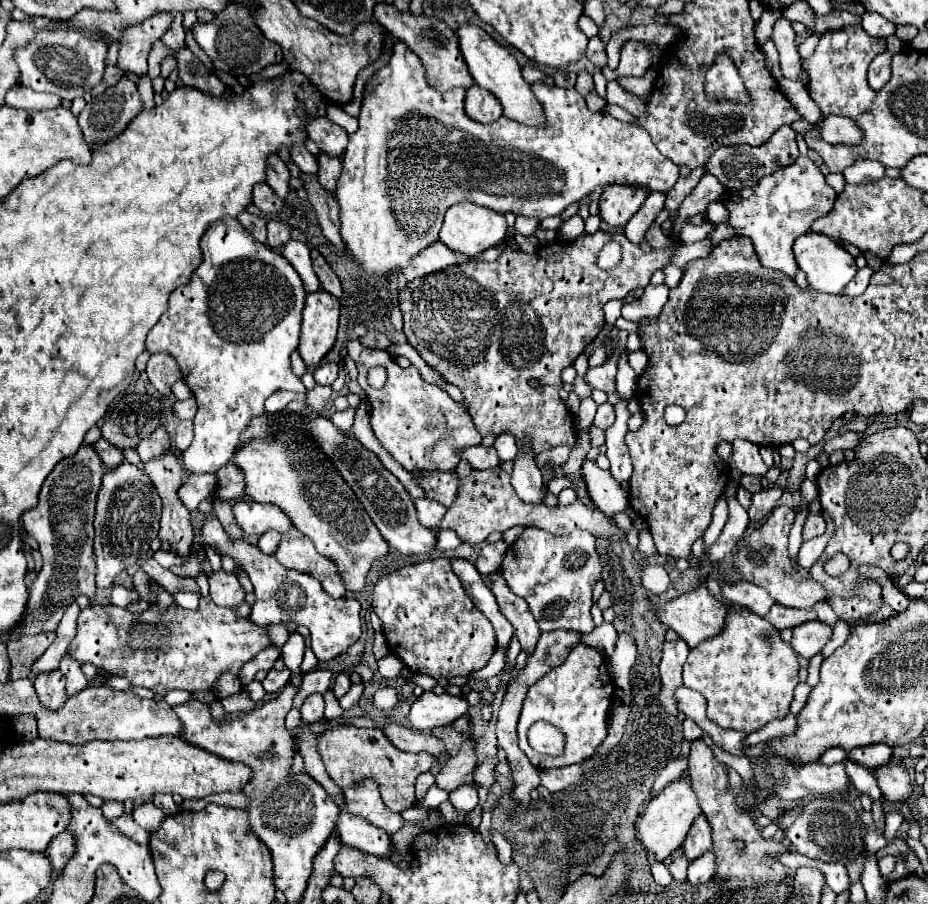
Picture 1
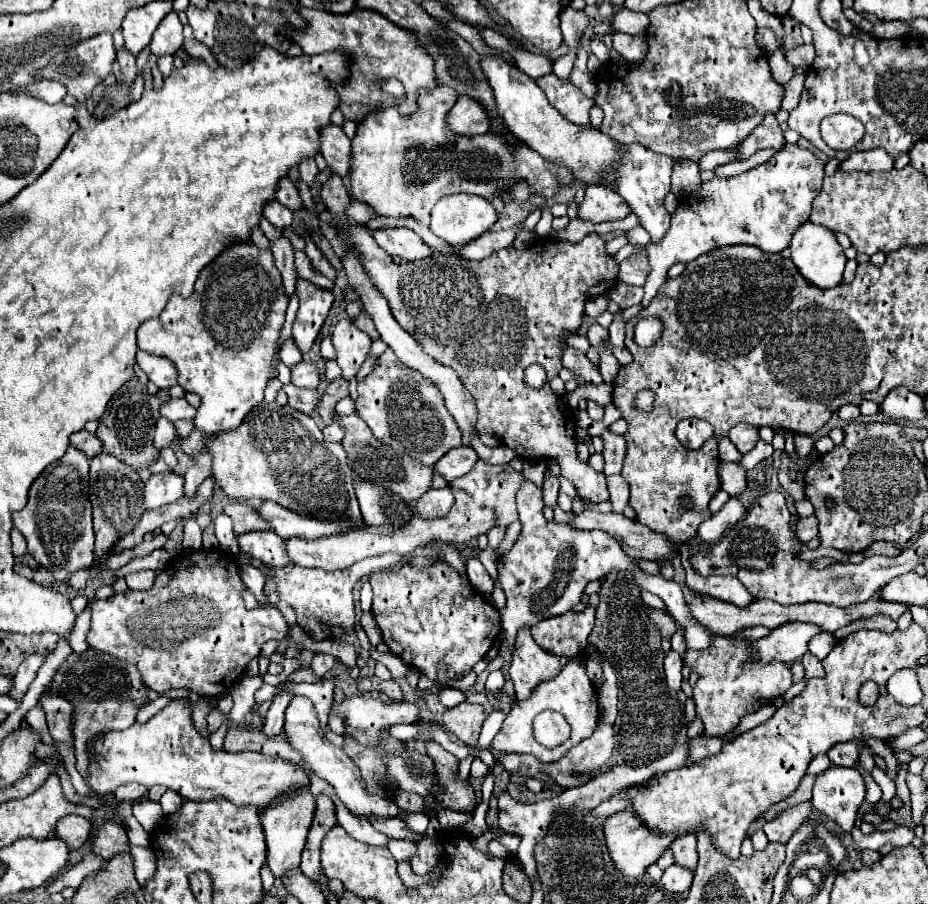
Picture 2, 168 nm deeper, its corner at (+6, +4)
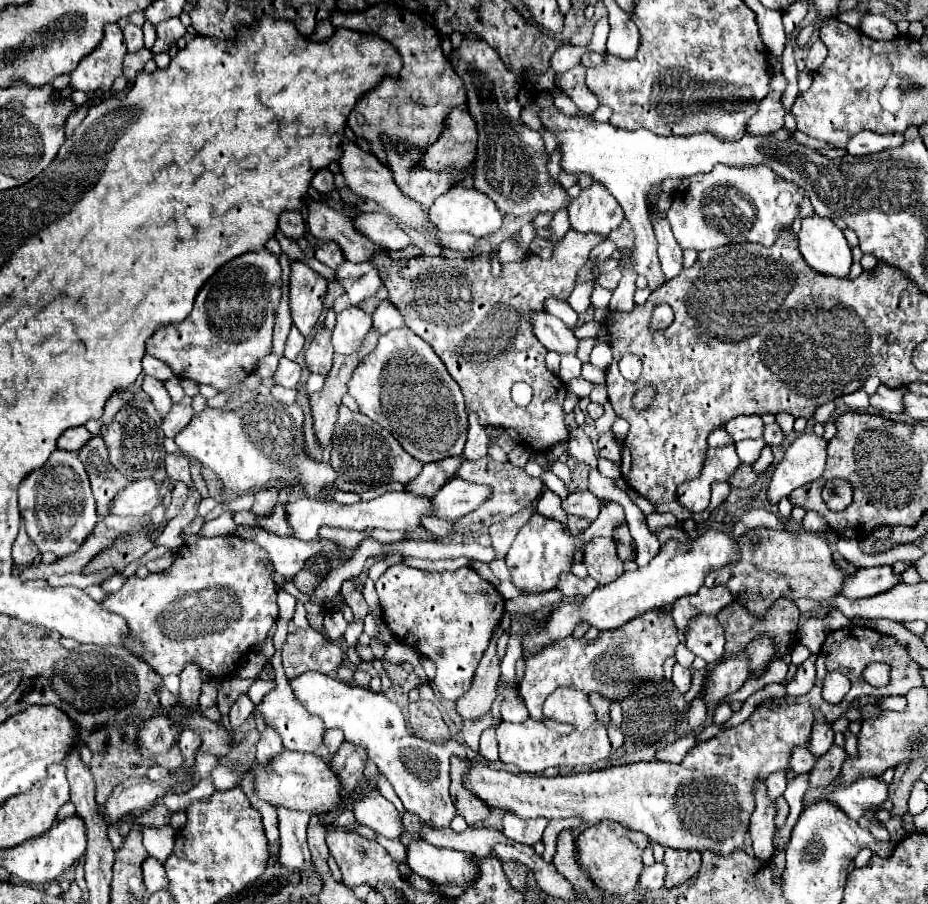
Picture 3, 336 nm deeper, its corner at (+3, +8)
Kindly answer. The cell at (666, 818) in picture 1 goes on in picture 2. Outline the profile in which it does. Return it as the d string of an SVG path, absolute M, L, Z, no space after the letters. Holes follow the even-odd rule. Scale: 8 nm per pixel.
M622 810L622 812L616 812L610 818L606 818L604 824L602 824L602 830L604 830L604 840L606 840L608 854L610 854L612 862L614 862L614 866L616 866L616 870L620 870L628 878L640 878L646 872L646 868L650 864L654 864L660 858L660 854L674 840L674 836L664 836L664 834L650 832L640 822L640 818L630 810Z

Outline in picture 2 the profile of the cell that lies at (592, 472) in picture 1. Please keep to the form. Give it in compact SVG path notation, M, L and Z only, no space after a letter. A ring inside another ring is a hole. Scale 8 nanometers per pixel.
M332 176L330 182L322 186L322 202L332 218L338 222L338 230L346 236L350 250L362 260L366 274L372 278L378 292L388 300L392 316L396 322L414 336L418 346L432 356L436 362L450 366L464 388L474 396L478 406L478 432L494 434L512 448L520 458L528 460L550 460L558 458L564 478L568 478L582 498L592 502L606 502L608 488L606 476L596 472L592 466L582 464L576 458L576 426L572 424L572 412L566 402L556 396L550 388L550 380L558 376L560 364L560 344L568 330L578 330L586 300L592 296L606 294L614 288L618 276L618 264L606 254L604 240L590 232L580 242L560 242L552 238L536 238L528 250L504 248L490 254L484 260L464 260L460 256L432 254L432 258L422 258L416 262L396 264L380 246L376 246L370 230L352 218L348 218L346 208L350 206L348 190L340 176ZM532 364L540 364L546 370L546 382L542 388L530 388L524 384L524 370Z

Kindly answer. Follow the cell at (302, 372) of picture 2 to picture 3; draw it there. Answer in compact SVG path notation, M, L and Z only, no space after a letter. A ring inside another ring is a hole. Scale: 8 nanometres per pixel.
M281 358L279 370L275 372L275 382L285 388L297 388L301 382L301 366L293 360Z

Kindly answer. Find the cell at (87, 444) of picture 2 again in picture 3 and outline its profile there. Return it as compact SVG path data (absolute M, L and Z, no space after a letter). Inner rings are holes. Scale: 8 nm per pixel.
M77 426L71 430L65 430L59 438L59 448L65 450L81 450L91 440L91 432L85 426Z

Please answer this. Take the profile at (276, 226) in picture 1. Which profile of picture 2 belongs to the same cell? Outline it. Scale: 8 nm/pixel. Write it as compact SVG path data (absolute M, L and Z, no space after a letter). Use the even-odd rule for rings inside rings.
M280 238L276 242L272 242L272 254L276 258L276 268L282 274L282 282L284 282L284 294L288 294L288 298L294 294L296 290L296 268L294 268L294 250L290 246L288 238Z

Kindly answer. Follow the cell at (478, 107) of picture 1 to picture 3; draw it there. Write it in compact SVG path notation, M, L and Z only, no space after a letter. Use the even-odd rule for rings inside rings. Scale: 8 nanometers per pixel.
M455 106L445 122L443 134L425 152L423 166L427 168L465 168L473 162L477 150L477 122L467 106Z

